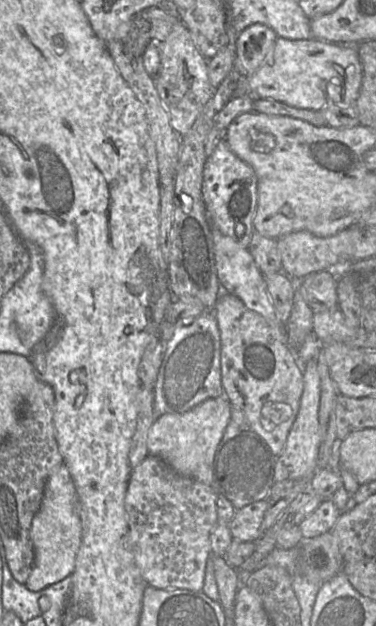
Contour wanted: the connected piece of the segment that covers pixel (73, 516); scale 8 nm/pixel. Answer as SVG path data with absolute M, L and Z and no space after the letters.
M62 464L47 479L41 506L32 520L30 538L35 561L25 583L28 590L39 592L71 576L82 543L82 533L78 495L67 466Z

